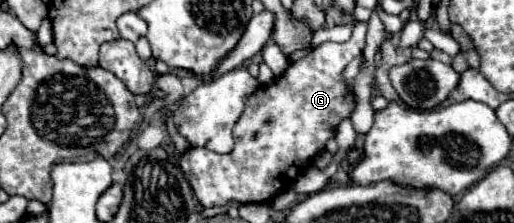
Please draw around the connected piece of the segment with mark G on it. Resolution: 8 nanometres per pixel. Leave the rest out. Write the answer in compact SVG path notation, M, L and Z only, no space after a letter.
M357 23L353 29L353 35L345 43L321 43L315 51L309 55L291 61L281 77L277 77L273 83L259 87L245 105L243 115L233 127L233 139L235 147L231 153L213 153L205 147L191 147L181 157L181 171L191 183L195 197L203 207L215 207L215 205L227 205L229 201L235 203L265 203L273 199L277 193L289 189L299 175L301 169L313 163L313 157L321 151L325 151L325 143L335 137L335 131L339 123L355 111L355 95L351 91L351 85L347 85L341 77L343 69L349 65L349 61L363 53L365 49L365 33L367 23Z

